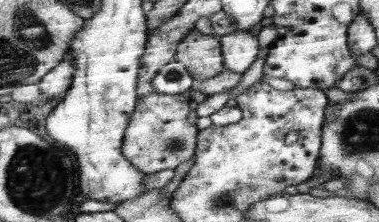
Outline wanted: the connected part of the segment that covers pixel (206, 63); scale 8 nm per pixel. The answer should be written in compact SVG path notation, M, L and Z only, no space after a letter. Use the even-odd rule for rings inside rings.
M196 28L185 35L176 48L175 60L184 64L200 81L212 79L225 69L223 48L218 37L199 32Z

